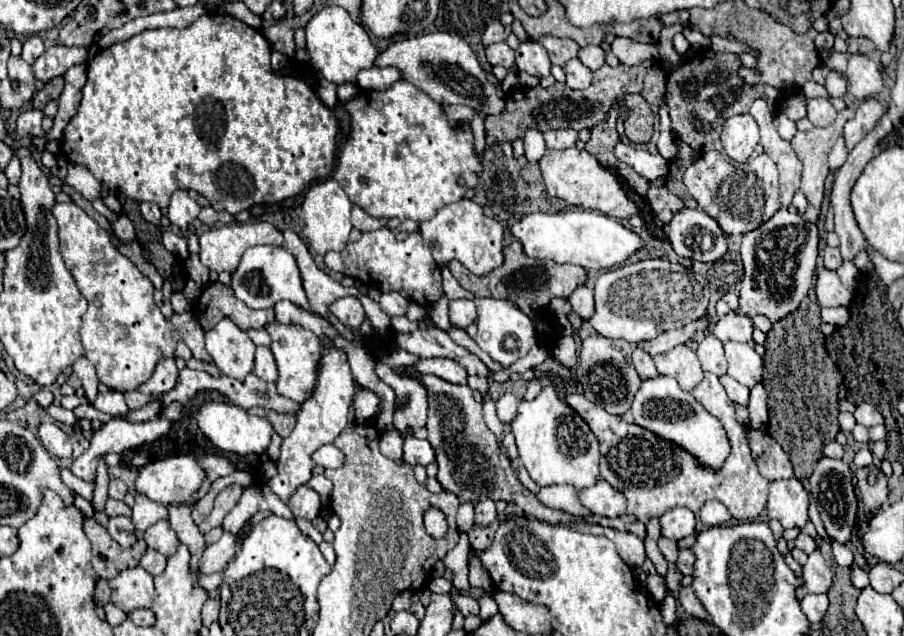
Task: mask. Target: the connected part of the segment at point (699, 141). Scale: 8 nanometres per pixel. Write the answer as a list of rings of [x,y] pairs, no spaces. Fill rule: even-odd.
[[[701,50],[699,56],[693,56],[679,70],[671,72],[671,76],[667,80],[667,94],[665,96],[667,96],[667,104],[669,104],[673,130],[697,154],[705,154],[709,150],[723,152],[723,146],[721,146],[723,122],[731,116],[747,114],[753,100],[763,98],[773,112],[777,110],[775,102],[779,104],[781,92],[775,90],[773,86],[767,86],[767,84],[747,86],[739,76],[739,68],[741,68],[741,60],[735,54]],[[733,64],[735,64],[735,70],[733,70]],[[727,70],[729,70],[729,74],[727,74]],[[725,88],[729,88],[729,92],[733,96],[733,102],[725,102]],[[735,90],[739,90],[741,94],[737,94]]]

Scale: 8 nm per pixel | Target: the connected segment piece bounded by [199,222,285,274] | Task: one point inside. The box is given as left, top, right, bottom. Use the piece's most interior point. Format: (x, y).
(222, 247)

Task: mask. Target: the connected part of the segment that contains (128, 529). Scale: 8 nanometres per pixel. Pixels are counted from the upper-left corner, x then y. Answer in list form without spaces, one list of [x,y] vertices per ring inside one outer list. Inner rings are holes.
[[[117,516],[117,518],[109,518],[109,526],[107,526],[111,538],[115,542],[119,542],[121,548],[131,548],[137,538],[135,538],[135,526],[131,522],[131,518],[125,516]]]

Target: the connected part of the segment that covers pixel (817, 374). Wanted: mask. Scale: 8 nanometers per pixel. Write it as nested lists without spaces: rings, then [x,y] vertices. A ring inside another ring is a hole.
[[[813,290],[809,292],[809,296],[801,302],[801,306],[793,314],[787,314],[781,322],[773,324],[771,332],[767,334],[763,362],[765,362],[763,386],[769,390],[769,426],[767,426],[767,432],[789,454],[789,460],[791,460],[793,470],[795,470],[795,478],[805,480],[813,474],[815,462],[823,456],[821,448],[825,444],[825,440],[823,440],[823,432],[827,428],[825,424],[831,424],[839,416],[837,386],[841,382],[841,372],[831,362],[831,358],[827,356],[827,350],[825,350],[825,336],[821,332],[819,304],[817,304]]]

